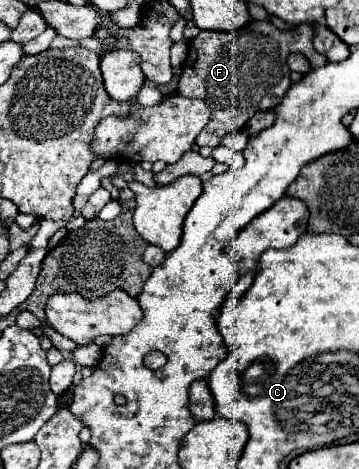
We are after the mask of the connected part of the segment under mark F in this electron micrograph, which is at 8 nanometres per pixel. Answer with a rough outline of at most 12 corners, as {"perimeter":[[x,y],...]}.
{"perimeter":[[254,20],[200,32],[178,94],[212,110],[196,146],[218,146],[290,88],[290,52],[312,66],[312,26]]}

